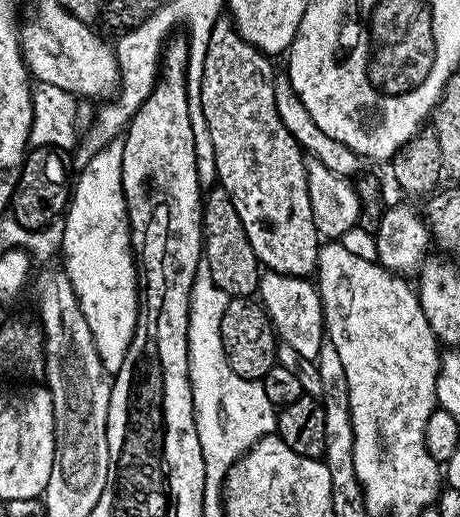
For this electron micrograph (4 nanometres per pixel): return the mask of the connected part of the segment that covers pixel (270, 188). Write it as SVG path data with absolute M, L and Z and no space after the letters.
M218 19L213 25L211 31L211 39L207 43L207 55L203 63L203 79L201 80L201 88L199 96L199 108L201 118L207 123L207 131L211 135L211 147L215 147L215 167L217 168L217 181L220 188L227 191L227 195L231 199L231 203L235 203L235 211L239 211L239 219L243 219L243 231L247 231L247 239L251 239L251 251L255 251L258 262L268 272L282 273L283 275L291 275L292 277L308 278L310 274L316 270L317 254L319 252L319 234L313 216L311 215L310 196L307 195L307 173L305 171L305 157L300 145L287 131L287 127L283 127L283 119L279 119L279 102L277 102L277 89L273 86L273 65L266 54L261 53L251 43L247 43L233 27L232 20Z

